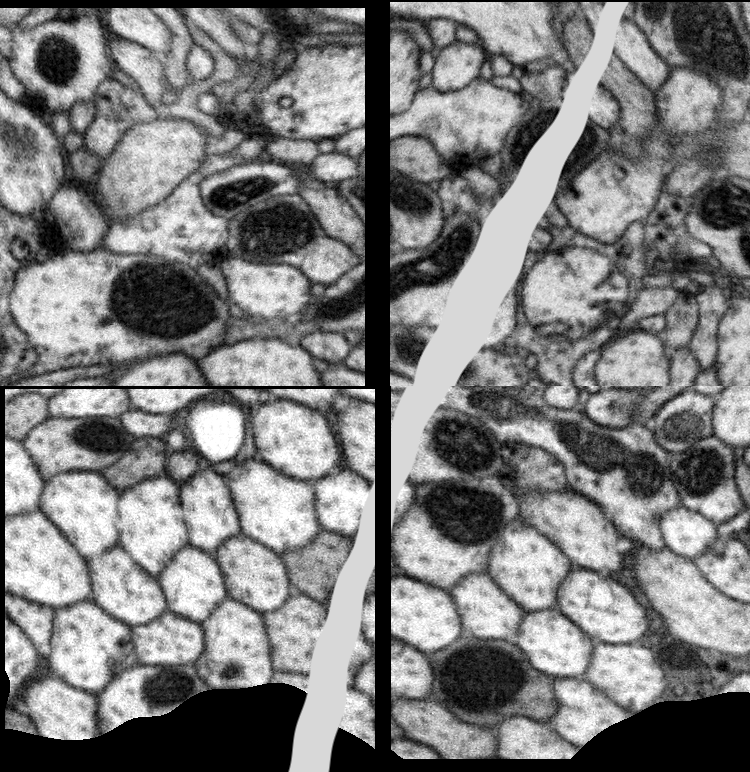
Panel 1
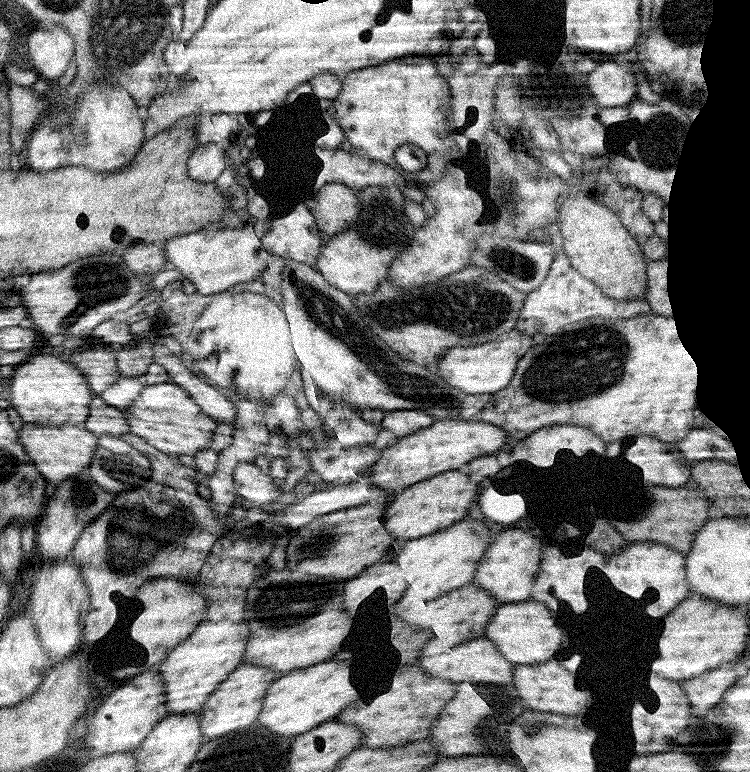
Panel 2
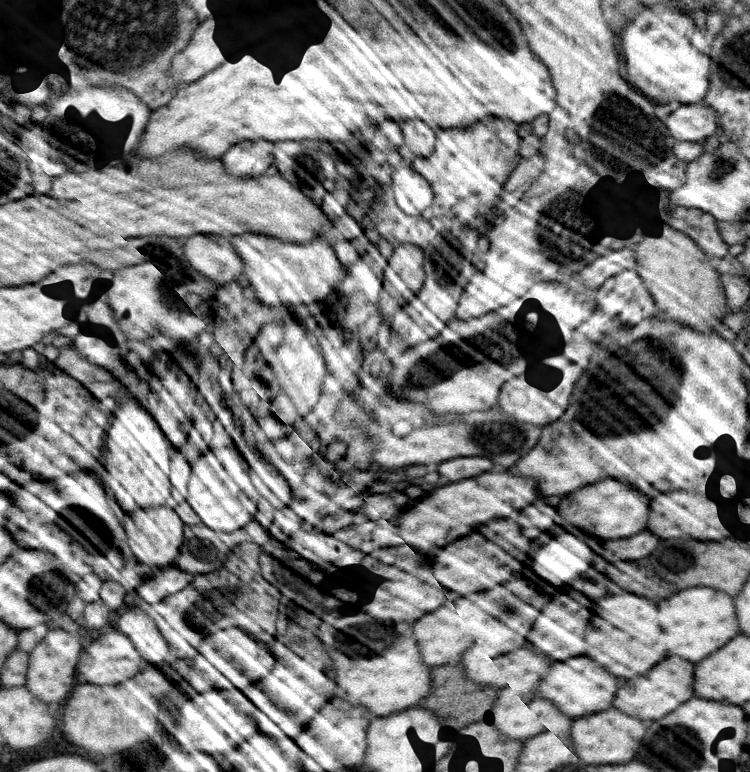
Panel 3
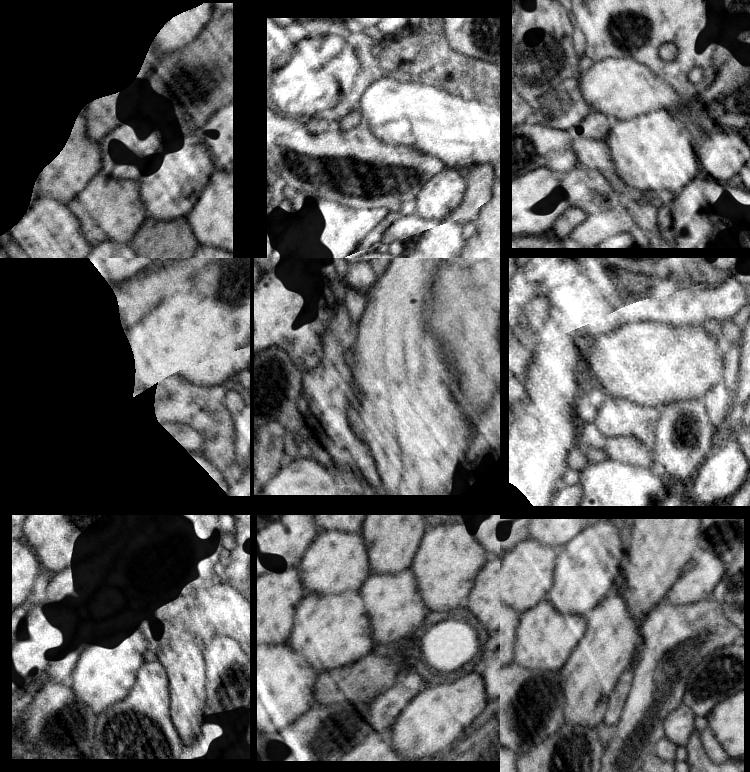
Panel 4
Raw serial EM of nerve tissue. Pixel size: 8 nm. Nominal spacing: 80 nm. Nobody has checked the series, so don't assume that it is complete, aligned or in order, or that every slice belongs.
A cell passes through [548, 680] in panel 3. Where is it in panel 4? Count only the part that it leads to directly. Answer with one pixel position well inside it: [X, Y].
[334, 562]

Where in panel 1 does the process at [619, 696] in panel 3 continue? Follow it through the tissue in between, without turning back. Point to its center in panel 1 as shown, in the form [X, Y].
[133, 595]

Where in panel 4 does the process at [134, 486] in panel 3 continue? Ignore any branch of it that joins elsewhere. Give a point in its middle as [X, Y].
[652, 152]

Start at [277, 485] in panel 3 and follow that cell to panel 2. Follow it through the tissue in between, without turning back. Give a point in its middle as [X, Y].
[209, 399]

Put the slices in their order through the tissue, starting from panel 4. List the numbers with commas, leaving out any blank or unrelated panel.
4, 1, 2, 3

